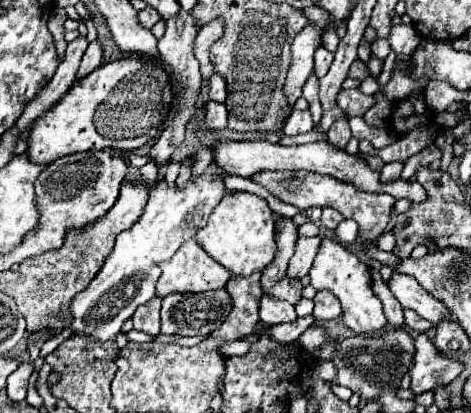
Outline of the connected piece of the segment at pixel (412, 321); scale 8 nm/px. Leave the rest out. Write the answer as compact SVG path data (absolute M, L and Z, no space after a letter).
M405 310L405 324L407 324L407 328L411 328L415 332L425 332L425 330L433 328L431 322L423 322L423 318L419 318L419 314L415 314L413 310Z

